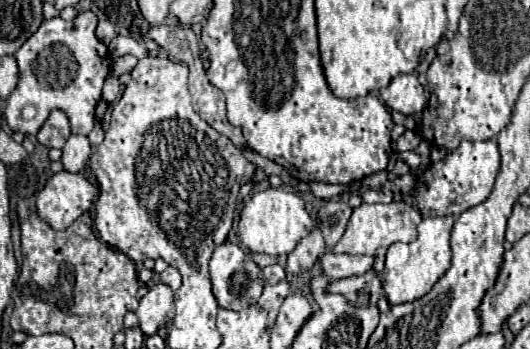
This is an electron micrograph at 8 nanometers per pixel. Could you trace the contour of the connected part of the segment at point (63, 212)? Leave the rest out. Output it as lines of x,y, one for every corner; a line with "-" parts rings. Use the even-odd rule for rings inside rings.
55,173
37,197
39,217
53,229
67,229
77,217
89,211
95,197
97,187
81,173

